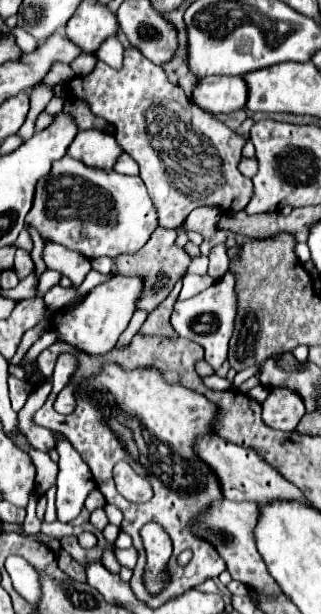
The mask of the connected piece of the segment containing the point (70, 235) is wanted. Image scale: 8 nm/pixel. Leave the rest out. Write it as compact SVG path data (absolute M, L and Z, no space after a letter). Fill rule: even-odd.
M63 156L61 162L53 162L49 178L37 182L33 208L29 210L25 222L37 228L43 240L51 240L69 250L81 252L89 260L99 258L99 256L115 258L119 254L133 254L139 248L143 248L151 232L157 228L151 198L145 190L143 180L139 180L139 176L125 176L115 170L89 168L83 162L73 160L69 156Z

